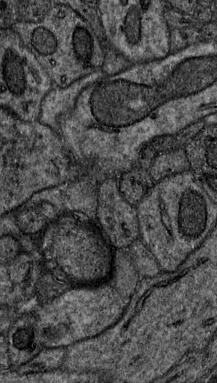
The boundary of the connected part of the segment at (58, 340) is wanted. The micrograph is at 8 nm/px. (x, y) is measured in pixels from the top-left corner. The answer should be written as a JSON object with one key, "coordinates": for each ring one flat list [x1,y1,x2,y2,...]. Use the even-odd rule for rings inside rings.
{"coordinates":[[112,281,94,288,68,288,47,303,37,301,36,337,43,348,69,347,95,337,116,324,122,317,129,300,123,299,112,286]]}

